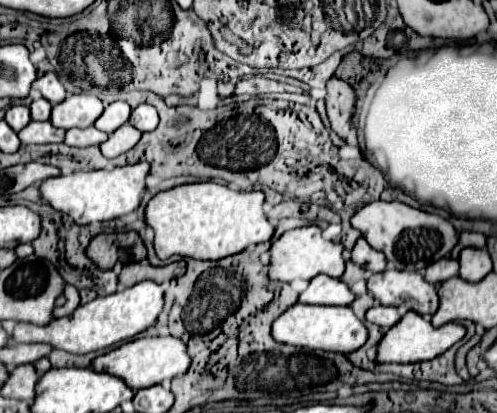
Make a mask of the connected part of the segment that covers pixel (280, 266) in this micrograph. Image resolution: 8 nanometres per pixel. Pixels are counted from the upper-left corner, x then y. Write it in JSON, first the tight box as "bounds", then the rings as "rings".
{"bounds":[268,226,344,282],"rings":[[[302,226],[284,232],[278,240],[270,246],[270,264],[268,264],[268,278],[280,282],[292,280],[310,280],[316,274],[328,274],[332,278],[340,278],[344,272],[344,246],[338,242],[330,242],[322,238],[322,230],[318,226]]]}

